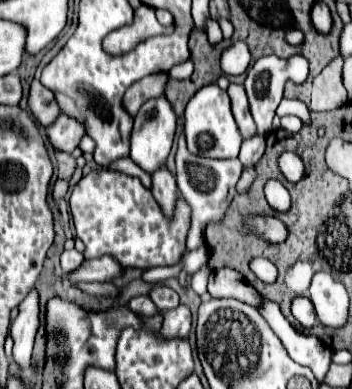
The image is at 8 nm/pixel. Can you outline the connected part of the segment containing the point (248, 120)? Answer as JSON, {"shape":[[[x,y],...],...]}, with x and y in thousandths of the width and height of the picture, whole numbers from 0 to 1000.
{"shape":[[[656,213],[651,229],[645,229],[651,249],[656,249],[656,275],[662,275],[662,301],[685,332],[685,347],[690,357],[702,352],[719,352],[724,347],[724,311],[713,301],[713,285],[707,285],[707,260],[702,260],[702,239],[696,239],[696,224],[690,219],[668,219]]]}

